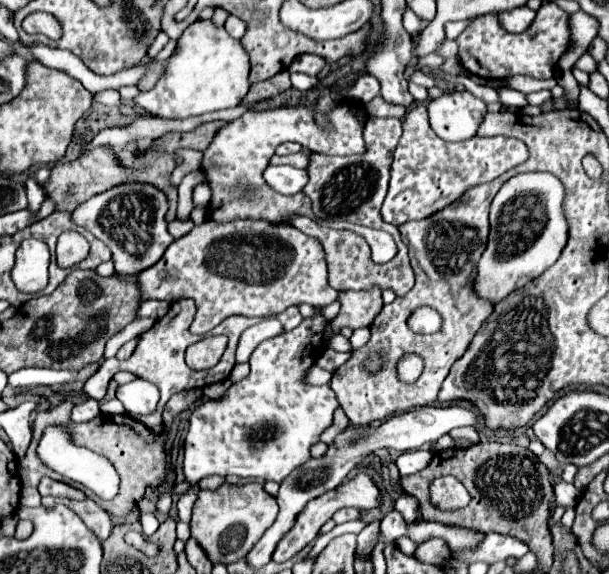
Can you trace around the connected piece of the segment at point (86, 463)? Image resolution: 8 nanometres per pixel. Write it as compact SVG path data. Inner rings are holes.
M48 426L38 442L38 448L36 448L36 454L38 458L54 472L58 472L60 476L66 476L86 488L90 488L96 496L104 498L104 500L110 500L118 494L118 474L114 470L114 466L110 466L108 458L102 458L100 454L94 454L86 448L80 448L80 446L74 446L74 442L70 440L70 428L68 426Z

